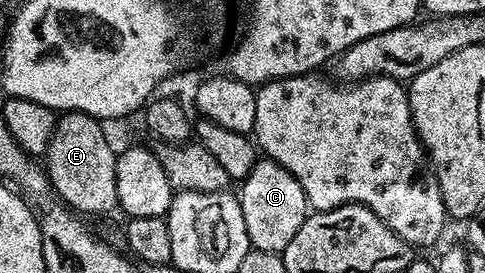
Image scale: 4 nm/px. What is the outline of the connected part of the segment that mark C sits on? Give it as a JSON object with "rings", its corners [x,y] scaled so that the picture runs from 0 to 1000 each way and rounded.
{"rings":[[[557,582],[528,586],[513,641],[497,667],[489,718],[497,744],[497,788],[505,788],[505,846],[513,846],[513,875],[522,912],[581,930],[588,905],[621,846],[621,817],[637,788],[637,755],[629,700],[621,700],[621,670],[588,626],[569,590]]]}

